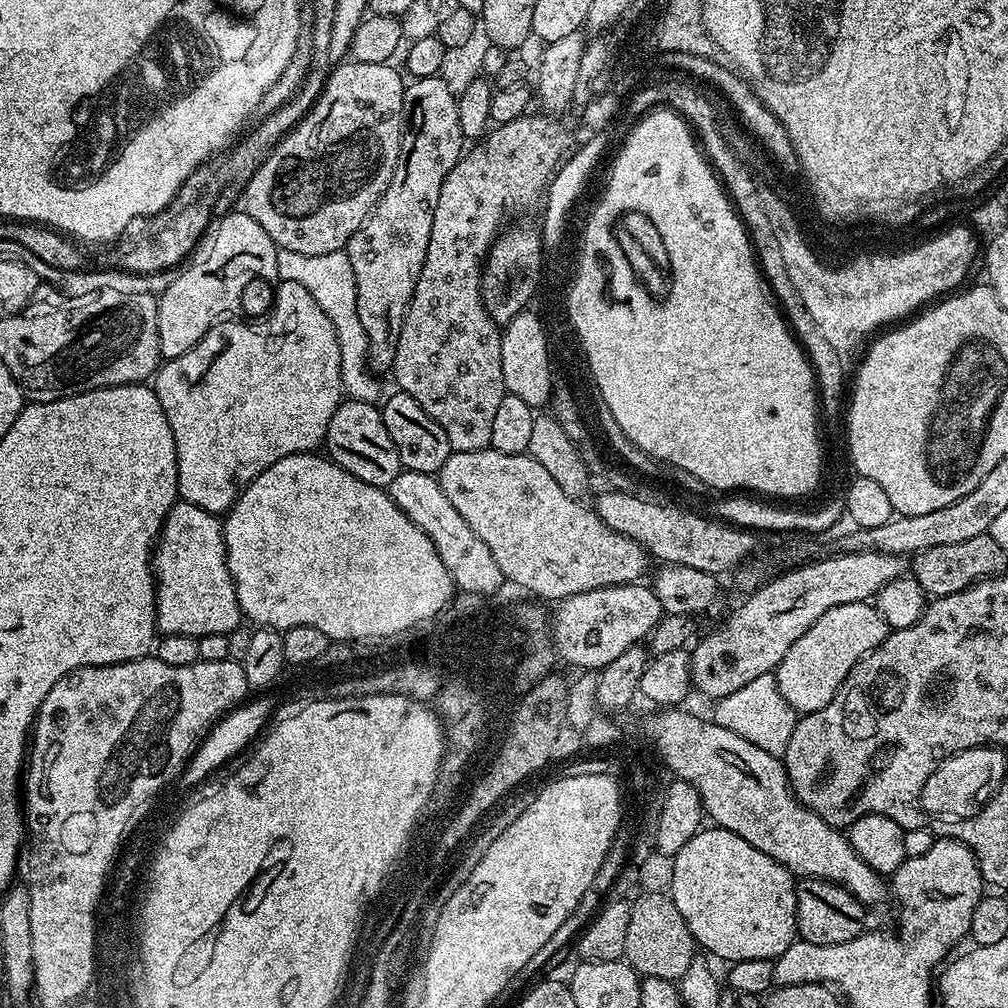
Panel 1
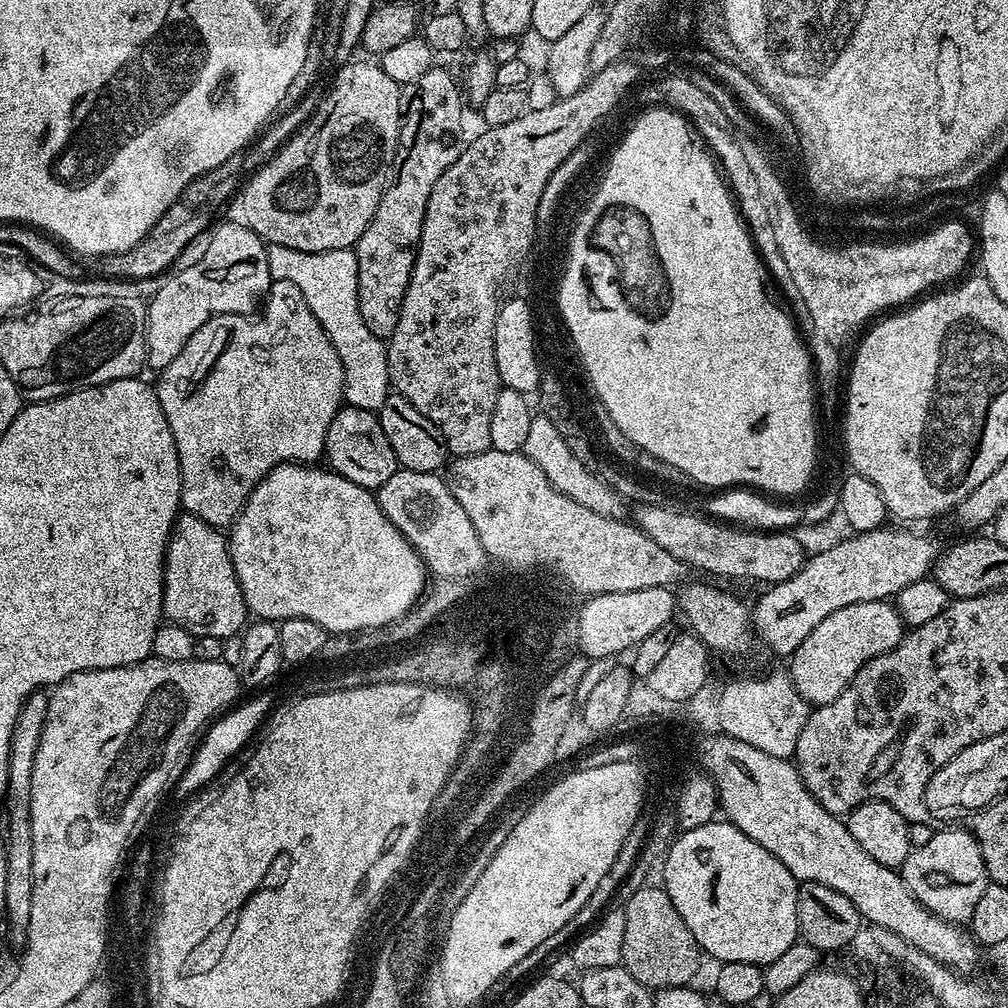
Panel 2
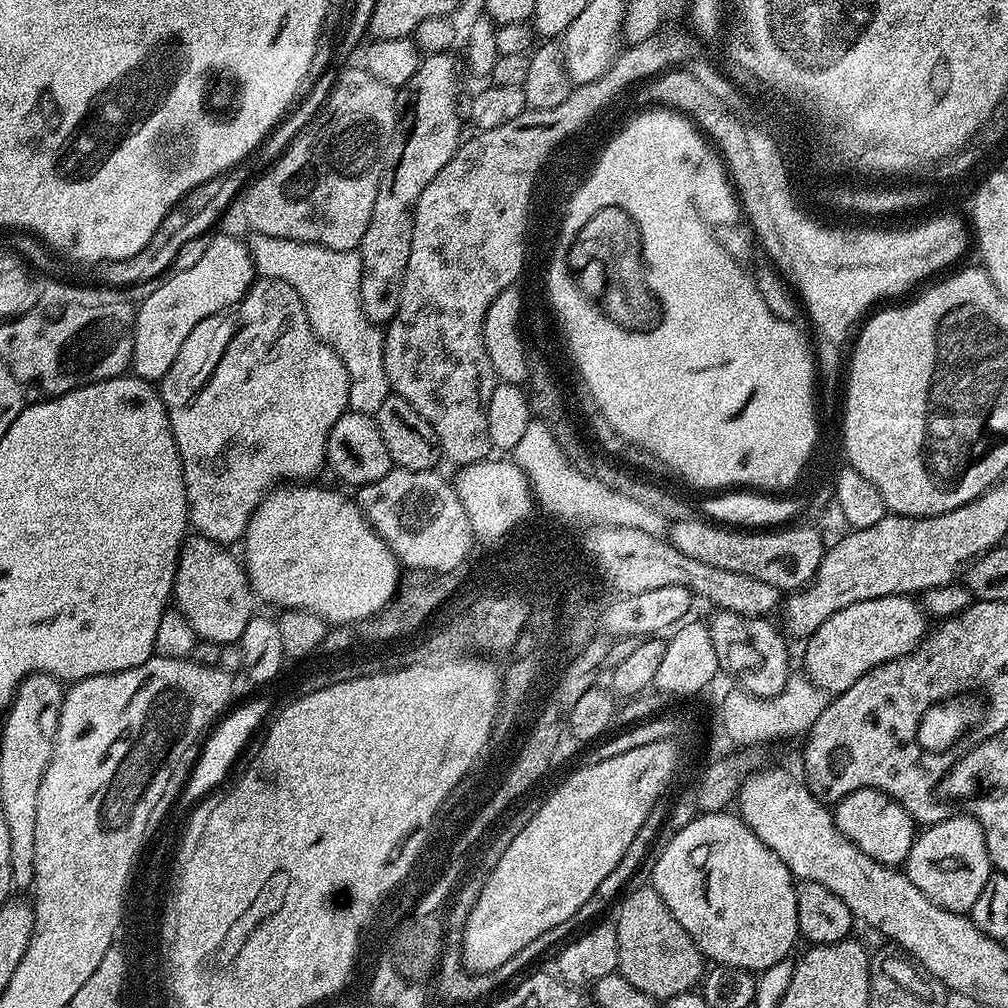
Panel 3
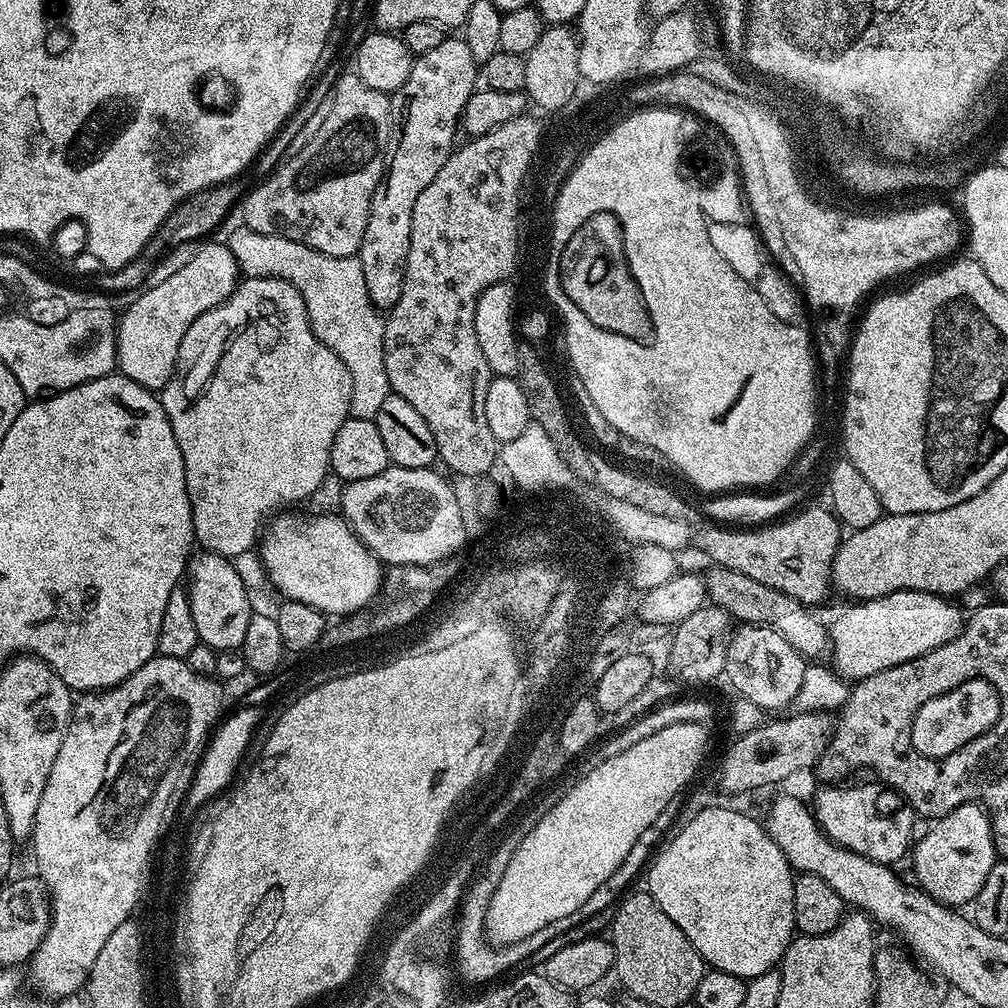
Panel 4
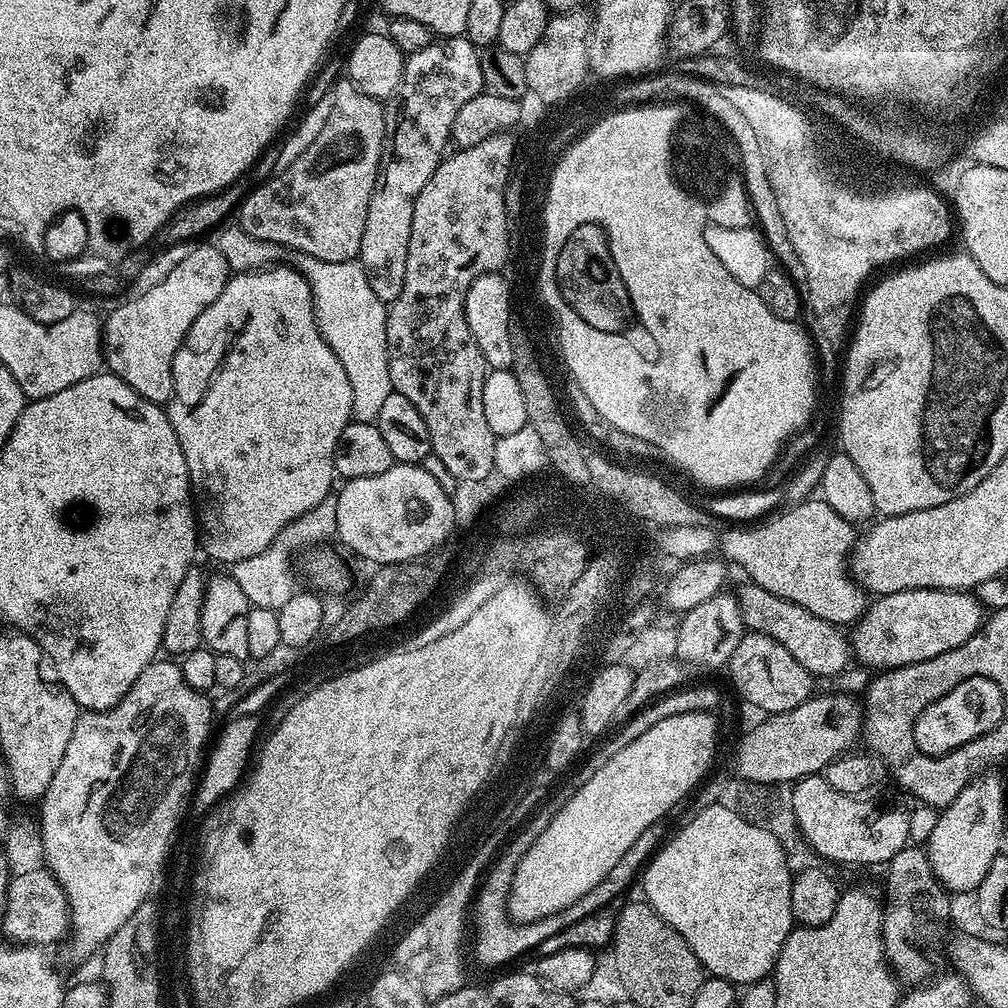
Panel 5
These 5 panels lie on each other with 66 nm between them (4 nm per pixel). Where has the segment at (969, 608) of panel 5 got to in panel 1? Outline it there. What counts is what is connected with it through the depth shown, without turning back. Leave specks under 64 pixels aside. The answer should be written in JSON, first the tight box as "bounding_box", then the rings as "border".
{"bounding_box":[774,602,889,714],"border":[[[850,602],[846,606],[834,606],[826,610],[826,614],[822,614],[822,618],[818,618],[818,622],[814,622],[814,626],[810,626],[810,630],[806,630],[806,634],[802,634],[802,638],[798,638],[794,646],[790,646],[790,650],[786,650],[786,658],[782,658],[782,662],[776,667],[774,675],[778,690],[782,690],[782,698],[786,698],[786,702],[790,702],[790,706],[798,714],[822,710],[834,698],[850,670],[854,670],[859,660],[879,648],[880,643],[888,637],[889,631],[882,614],[878,614],[871,603]]]}

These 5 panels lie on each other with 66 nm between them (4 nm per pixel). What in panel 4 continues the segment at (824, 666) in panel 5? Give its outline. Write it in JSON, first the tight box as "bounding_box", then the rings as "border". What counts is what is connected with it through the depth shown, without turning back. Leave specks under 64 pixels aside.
{"bounding_box":[703,567,830,662],"border":[[[709,567],[709,572],[703,573],[704,584],[708,588],[708,600],[715,607],[727,612],[733,621],[740,624],[767,624],[769,628],[778,630],[794,650],[803,656],[805,661],[816,662],[820,655],[827,653],[830,648],[830,628],[814,616],[809,605],[800,604],[790,594],[782,594],[782,590],[774,590],[774,586],[765,586],[747,574],[738,574],[738,570]]]}

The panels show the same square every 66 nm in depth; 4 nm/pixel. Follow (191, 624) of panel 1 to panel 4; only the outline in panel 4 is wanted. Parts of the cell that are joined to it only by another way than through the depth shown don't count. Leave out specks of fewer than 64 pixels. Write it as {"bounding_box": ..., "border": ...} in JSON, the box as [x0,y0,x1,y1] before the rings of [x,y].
{"bounding_box":[186,551,254,650],"border":[[[197,551],[186,573],[186,591],[200,643],[217,650],[239,649],[246,638],[246,626],[250,626],[254,605],[248,597],[250,589],[238,576],[233,561],[213,552]]]}

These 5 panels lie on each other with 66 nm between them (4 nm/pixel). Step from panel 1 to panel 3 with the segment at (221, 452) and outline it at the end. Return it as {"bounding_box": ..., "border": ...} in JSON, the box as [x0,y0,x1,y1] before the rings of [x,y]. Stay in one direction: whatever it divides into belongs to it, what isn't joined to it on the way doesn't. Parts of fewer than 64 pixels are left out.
{"bounding_box":[158,279,349,546],"border":[[[257,279],[245,294],[244,299],[235,308],[223,313],[206,318],[190,330],[190,338],[182,342],[182,350],[178,350],[178,358],[174,358],[174,366],[159,381],[158,391],[162,402],[166,406],[166,414],[170,418],[170,430],[174,434],[174,442],[178,446],[180,461],[184,467],[184,489],[186,490],[186,502],[188,503],[188,523],[199,535],[210,538],[214,542],[225,546],[232,546],[232,543],[243,541],[244,531],[254,514],[254,510],[264,501],[265,496],[273,488],[283,485],[285,482],[308,482],[317,475],[321,467],[326,464],[328,454],[328,439],[330,430],[334,430],[334,422],[342,418],[342,414],[349,411],[348,375],[346,366],[314,334],[310,322],[306,318],[306,310],[302,306],[302,298],[294,294],[286,282],[277,280]]]}

